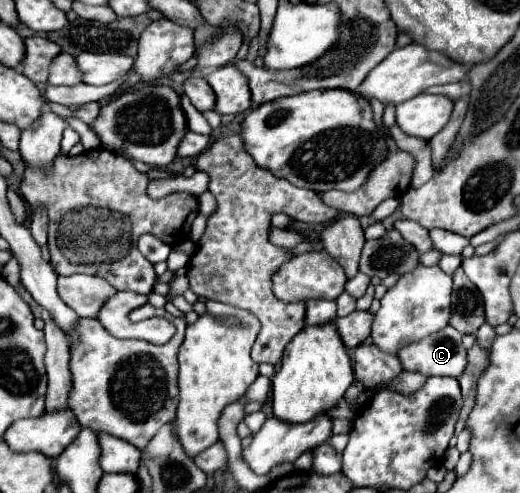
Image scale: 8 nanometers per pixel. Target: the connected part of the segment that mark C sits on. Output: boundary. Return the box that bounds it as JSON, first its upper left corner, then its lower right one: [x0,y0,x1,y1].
[397,326,467,378]

